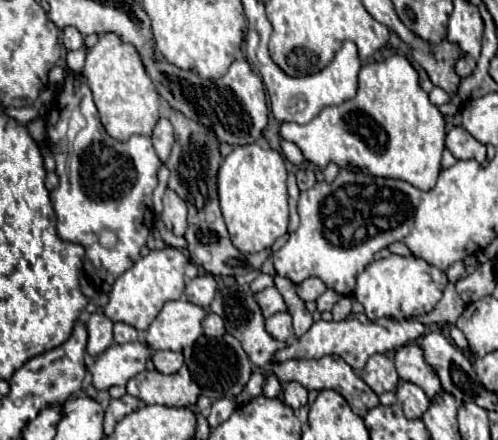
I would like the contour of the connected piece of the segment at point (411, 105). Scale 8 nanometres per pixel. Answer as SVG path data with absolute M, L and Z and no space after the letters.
M393 55L381 63L367 63L361 69L359 89L353 99L325 107L305 125L283 123L281 137L293 141L305 159L321 169L331 161L339 167L355 165L375 177L403 179L421 191L429 191L441 171L445 119L419 87L413 65L405 57Z

